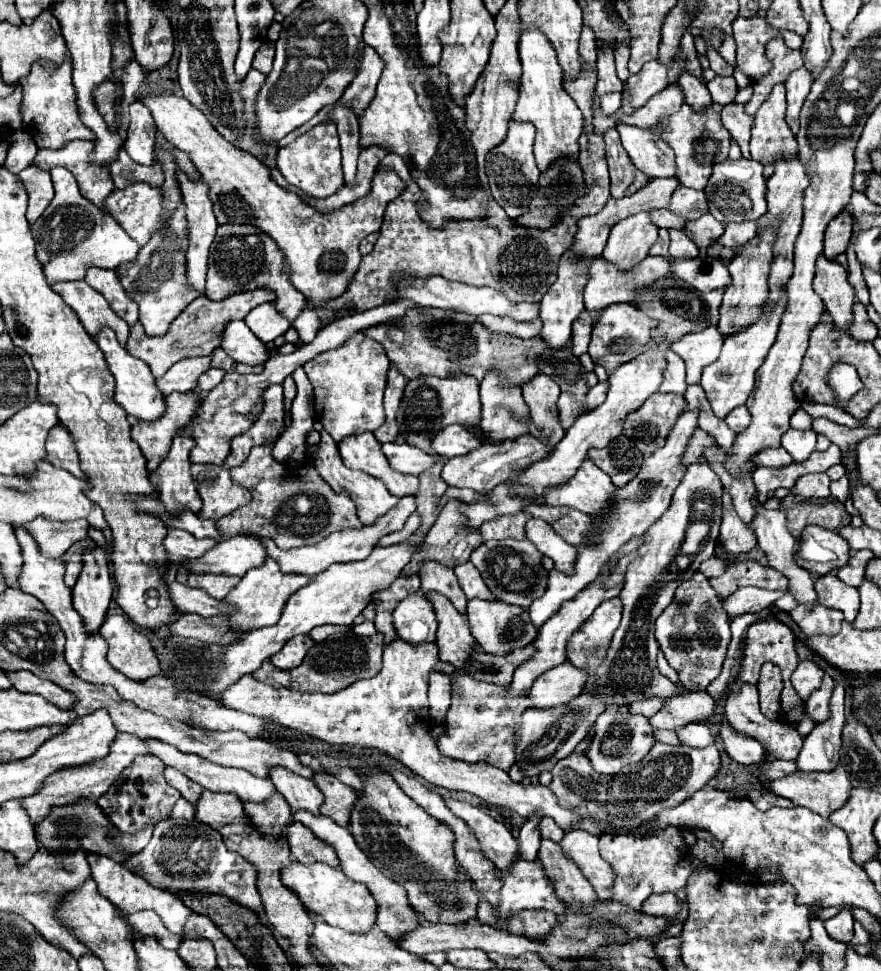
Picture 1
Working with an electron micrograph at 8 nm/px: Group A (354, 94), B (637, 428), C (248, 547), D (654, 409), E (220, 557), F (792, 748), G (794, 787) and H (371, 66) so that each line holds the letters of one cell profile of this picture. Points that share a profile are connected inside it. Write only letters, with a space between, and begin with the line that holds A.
A H
B D
C E
F
G

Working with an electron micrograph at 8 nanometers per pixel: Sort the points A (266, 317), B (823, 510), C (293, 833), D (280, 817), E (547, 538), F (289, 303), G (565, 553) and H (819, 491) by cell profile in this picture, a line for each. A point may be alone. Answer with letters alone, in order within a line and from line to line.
A
B
C
D
E G
F
H

